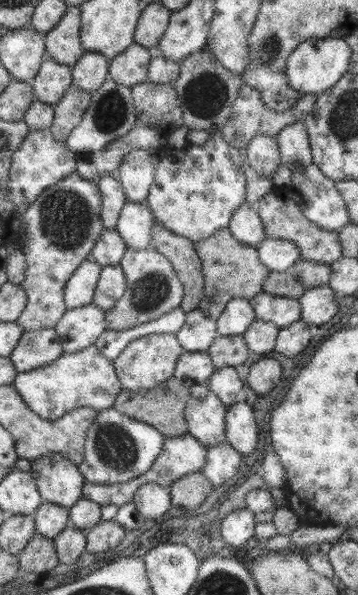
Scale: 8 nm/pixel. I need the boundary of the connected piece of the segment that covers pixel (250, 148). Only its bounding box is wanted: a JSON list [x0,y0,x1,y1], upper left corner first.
[242,134,281,179]

